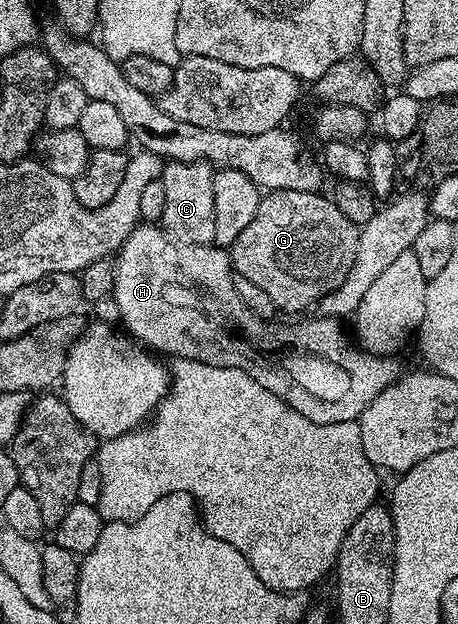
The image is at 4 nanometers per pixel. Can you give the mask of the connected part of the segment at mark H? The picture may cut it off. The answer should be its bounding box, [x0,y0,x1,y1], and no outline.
[112,223,400,424]

